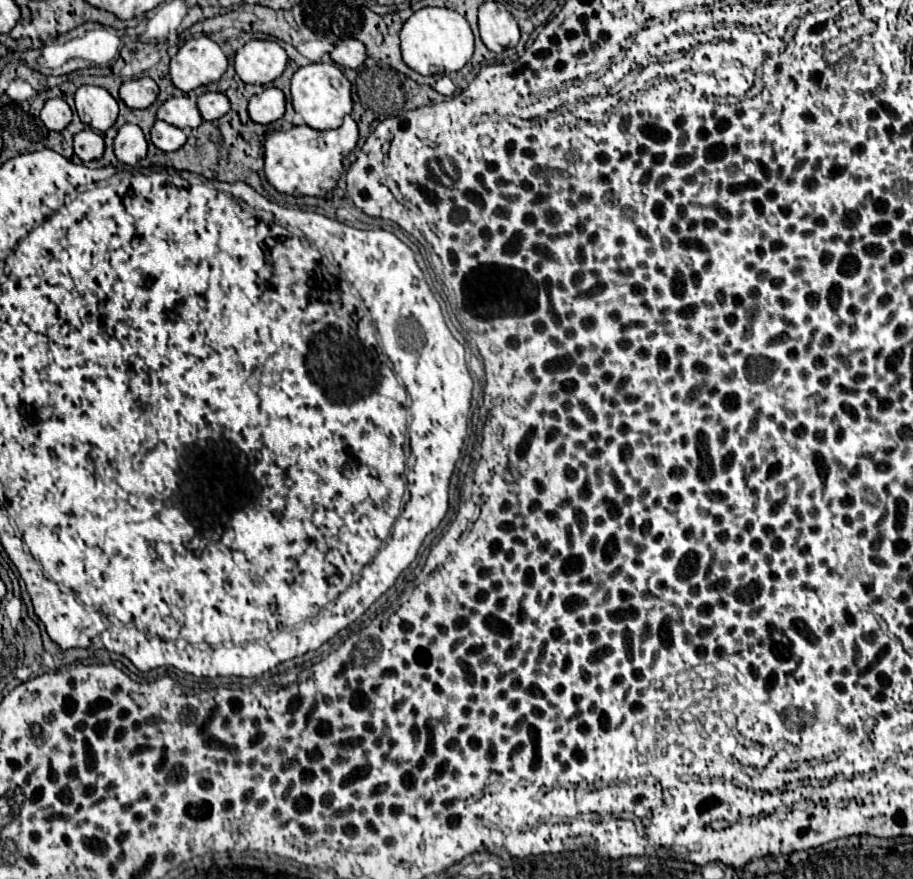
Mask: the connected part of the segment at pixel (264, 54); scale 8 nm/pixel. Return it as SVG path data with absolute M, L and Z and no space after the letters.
M252 39L236 51L234 69L244 83L266 85L282 75L286 61L286 51L276 41Z

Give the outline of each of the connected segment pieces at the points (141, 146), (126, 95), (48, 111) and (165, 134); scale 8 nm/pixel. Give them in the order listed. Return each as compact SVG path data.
M126 123L118 129L116 137L114 137L114 153L118 157L118 161L126 163L126 165L136 165L138 161L142 161L146 157L146 139L144 133L138 125Z
M146 75L136 79L126 79L120 87L120 99L130 109L146 109L148 105L154 103L156 95L158 95L158 85Z
M48 99L40 111L42 123L52 131L62 131L72 121L72 111L64 99Z
M156 121L152 127L152 143L162 151L176 151L186 143L186 133L166 121Z

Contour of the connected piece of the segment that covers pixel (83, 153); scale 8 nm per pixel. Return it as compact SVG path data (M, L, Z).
M82 129L74 135L74 153L84 161L94 161L104 153L104 141L92 129Z

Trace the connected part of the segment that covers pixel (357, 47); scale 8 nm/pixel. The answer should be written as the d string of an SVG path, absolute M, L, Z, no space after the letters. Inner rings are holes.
M346 39L346 41L342 41L340 45L334 47L334 51L330 53L330 57L332 57L334 63L338 63L342 67L356 69L356 67L360 67L364 63L366 49L364 49L364 45L360 41Z

